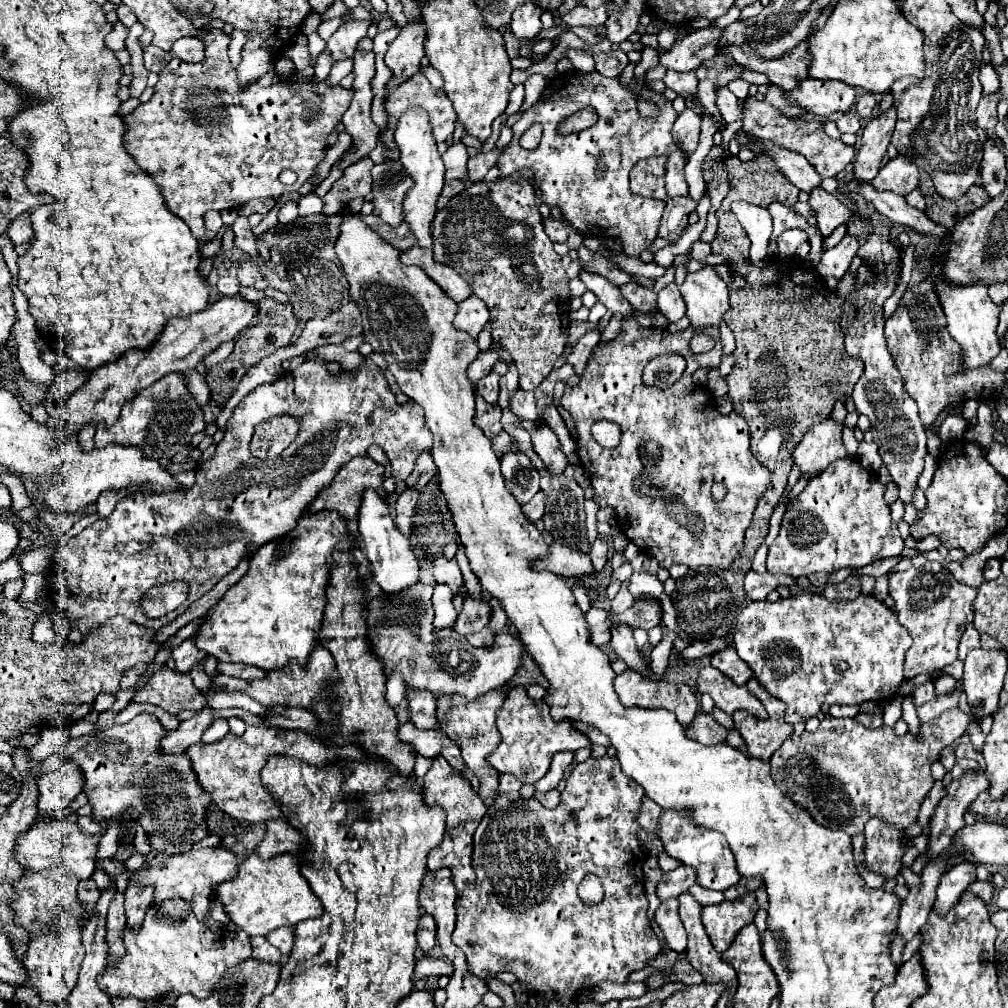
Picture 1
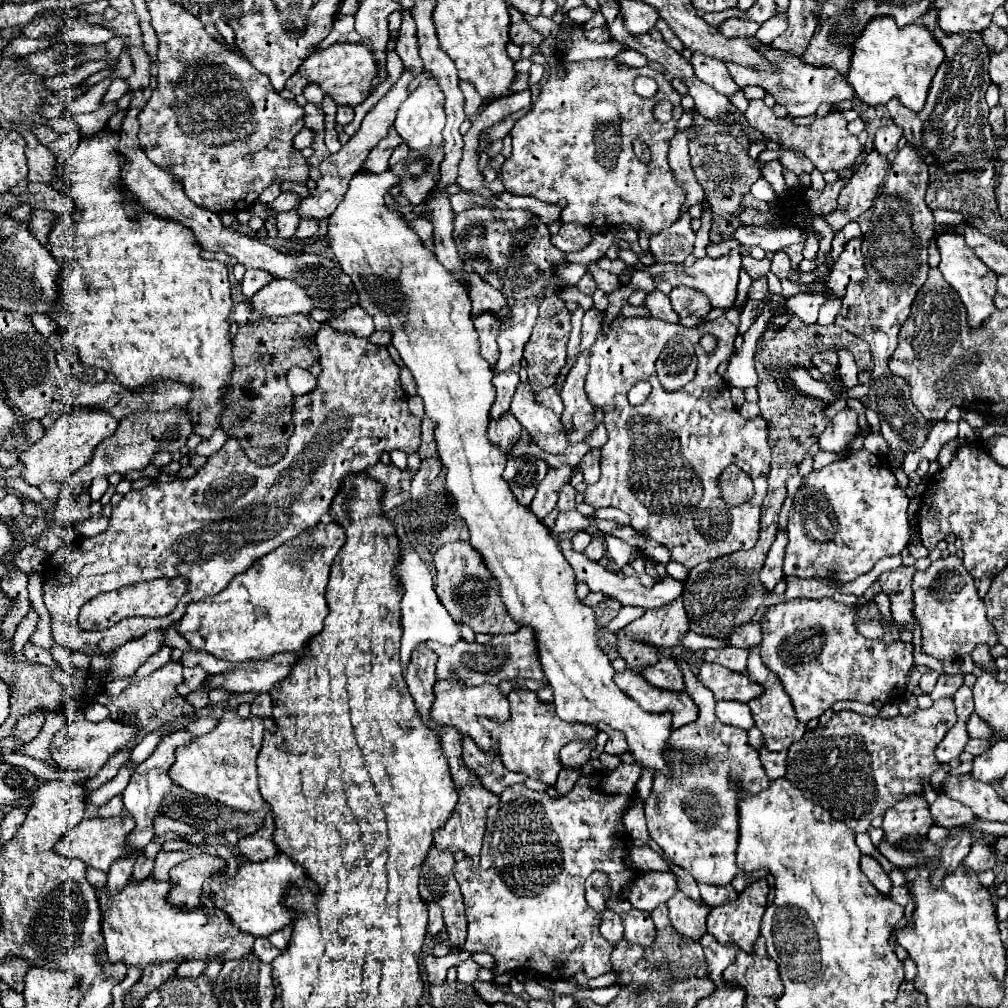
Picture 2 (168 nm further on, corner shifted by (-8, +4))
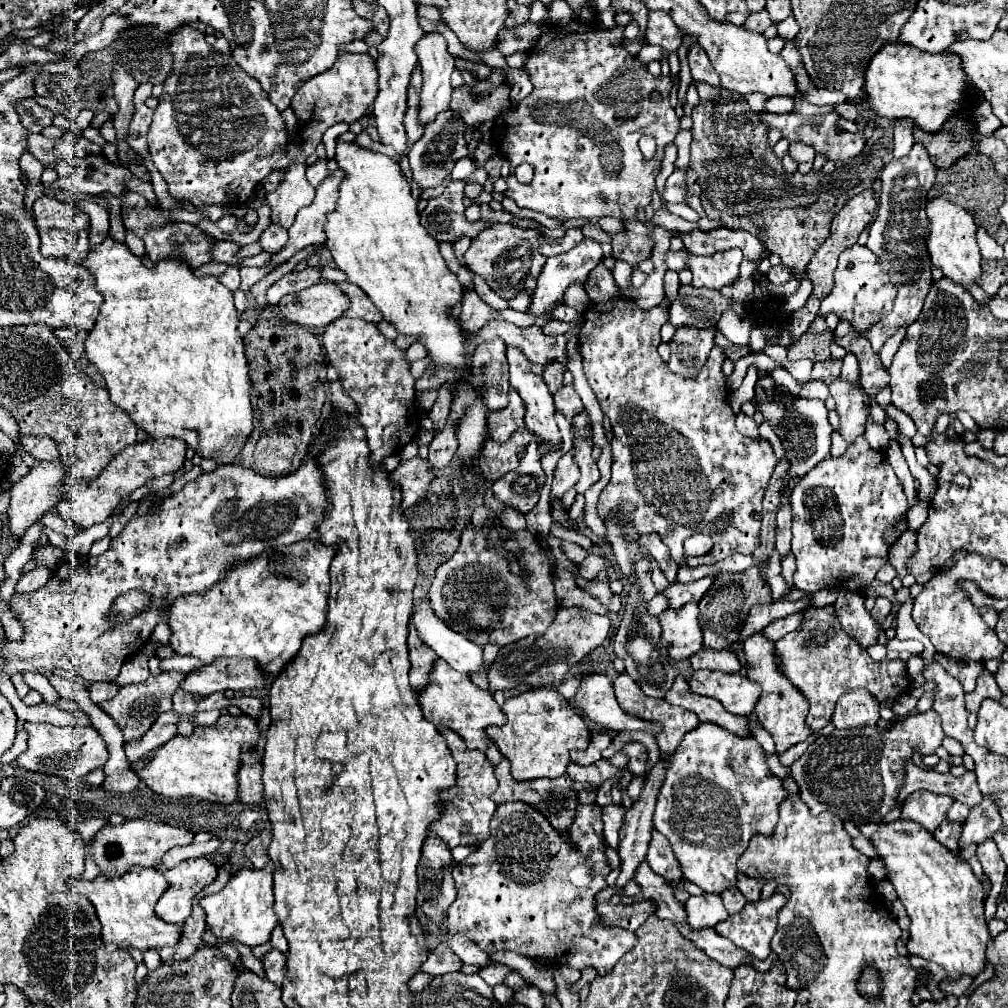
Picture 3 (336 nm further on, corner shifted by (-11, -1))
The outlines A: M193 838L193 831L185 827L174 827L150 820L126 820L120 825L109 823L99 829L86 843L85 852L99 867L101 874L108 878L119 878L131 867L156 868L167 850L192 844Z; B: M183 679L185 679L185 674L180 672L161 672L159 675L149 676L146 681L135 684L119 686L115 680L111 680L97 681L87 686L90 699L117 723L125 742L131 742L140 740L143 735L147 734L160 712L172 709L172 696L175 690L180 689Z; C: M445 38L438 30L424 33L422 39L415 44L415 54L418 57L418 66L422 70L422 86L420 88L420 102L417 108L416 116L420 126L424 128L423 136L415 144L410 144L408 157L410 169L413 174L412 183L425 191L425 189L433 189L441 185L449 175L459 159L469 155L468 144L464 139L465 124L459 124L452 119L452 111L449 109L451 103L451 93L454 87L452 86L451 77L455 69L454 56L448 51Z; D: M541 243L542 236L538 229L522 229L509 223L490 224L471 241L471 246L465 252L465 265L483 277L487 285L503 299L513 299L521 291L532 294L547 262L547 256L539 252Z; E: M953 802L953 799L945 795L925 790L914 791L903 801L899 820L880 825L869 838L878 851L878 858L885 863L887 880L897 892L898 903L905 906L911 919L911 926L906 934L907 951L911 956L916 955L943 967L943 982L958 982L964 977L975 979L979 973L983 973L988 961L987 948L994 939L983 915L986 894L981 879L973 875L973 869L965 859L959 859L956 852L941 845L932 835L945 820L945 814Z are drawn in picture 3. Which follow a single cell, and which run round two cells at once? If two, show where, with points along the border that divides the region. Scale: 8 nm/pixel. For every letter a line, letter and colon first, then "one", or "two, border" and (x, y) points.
A: one
B: two, border (120, 686), (115, 694), (98, 704)
C: two, border (449, 110), (443, 110), (432, 122), (423, 127)
D: one
E: two, border (899, 818), (914, 821), (924, 826), (931, 833)

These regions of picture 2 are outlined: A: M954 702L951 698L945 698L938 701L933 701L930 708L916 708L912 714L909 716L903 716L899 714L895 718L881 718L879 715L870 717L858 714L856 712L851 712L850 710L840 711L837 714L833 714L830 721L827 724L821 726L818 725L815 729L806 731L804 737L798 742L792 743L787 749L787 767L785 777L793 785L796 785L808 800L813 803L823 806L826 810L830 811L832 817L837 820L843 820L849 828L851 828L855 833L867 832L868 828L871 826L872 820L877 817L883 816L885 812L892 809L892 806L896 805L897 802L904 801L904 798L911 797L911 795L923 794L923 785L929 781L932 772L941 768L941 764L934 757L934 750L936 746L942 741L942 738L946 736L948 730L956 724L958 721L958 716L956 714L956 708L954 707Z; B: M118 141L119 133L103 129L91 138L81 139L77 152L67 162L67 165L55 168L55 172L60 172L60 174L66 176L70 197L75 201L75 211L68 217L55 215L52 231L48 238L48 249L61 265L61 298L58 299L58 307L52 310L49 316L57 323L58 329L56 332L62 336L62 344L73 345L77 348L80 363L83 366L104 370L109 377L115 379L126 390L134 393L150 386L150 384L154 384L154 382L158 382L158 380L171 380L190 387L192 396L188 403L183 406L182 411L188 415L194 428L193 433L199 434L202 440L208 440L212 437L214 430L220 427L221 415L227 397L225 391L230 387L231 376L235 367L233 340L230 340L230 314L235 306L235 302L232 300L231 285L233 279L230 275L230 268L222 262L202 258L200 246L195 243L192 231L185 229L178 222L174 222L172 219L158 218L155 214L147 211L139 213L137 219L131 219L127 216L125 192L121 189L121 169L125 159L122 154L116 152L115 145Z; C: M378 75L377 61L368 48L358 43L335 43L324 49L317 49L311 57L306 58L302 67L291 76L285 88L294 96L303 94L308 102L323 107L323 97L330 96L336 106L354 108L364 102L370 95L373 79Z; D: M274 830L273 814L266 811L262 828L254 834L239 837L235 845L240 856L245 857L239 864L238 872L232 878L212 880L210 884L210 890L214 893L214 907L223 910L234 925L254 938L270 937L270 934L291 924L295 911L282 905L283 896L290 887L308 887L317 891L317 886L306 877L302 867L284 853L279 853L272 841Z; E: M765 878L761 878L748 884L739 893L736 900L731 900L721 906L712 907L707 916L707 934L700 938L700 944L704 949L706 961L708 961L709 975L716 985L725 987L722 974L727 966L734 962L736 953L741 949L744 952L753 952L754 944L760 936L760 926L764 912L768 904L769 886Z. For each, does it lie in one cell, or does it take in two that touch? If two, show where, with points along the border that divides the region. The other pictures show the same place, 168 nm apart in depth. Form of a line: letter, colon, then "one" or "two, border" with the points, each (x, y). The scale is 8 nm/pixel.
A: one
B: one
C: two, border (303, 93), (302, 91), (310, 83), (315, 83), (323, 94)
D: two, border (279, 853), (260, 861), (245, 860)
E: two, border (707, 933), (720, 943), (734, 944), (739, 948)

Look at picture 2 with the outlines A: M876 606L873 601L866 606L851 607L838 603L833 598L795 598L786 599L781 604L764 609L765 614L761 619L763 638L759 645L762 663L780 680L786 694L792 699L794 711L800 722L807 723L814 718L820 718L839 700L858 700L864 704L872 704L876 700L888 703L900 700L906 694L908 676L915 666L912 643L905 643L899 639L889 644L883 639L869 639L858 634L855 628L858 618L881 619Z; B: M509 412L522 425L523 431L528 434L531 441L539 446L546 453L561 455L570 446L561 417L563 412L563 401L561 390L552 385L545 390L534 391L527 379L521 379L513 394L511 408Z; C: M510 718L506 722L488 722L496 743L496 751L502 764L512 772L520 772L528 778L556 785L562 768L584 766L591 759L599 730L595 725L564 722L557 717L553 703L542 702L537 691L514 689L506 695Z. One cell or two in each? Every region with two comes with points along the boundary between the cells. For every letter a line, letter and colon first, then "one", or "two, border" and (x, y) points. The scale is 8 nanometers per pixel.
A: one
B: two, border (536, 392), (537, 400), (559, 416)
C: two, border (594, 738), (568, 742), (559, 751), (562, 767)

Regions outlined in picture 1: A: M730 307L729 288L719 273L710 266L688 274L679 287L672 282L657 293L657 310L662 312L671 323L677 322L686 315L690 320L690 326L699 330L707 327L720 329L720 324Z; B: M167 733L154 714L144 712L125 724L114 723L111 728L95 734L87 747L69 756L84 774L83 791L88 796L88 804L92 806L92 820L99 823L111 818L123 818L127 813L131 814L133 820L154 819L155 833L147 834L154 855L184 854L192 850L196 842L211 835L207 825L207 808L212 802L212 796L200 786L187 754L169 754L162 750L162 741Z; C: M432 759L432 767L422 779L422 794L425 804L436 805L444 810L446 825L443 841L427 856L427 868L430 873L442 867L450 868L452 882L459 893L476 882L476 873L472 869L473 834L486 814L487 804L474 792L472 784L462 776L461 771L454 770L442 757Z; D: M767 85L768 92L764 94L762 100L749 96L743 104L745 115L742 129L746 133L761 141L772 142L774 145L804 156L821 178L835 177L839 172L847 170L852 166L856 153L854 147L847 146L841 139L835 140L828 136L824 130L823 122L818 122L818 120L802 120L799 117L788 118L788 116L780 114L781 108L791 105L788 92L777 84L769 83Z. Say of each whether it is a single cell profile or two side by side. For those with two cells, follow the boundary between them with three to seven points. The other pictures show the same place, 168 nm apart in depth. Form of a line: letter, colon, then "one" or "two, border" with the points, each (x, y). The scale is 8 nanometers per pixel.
A: two, border (679, 287), (683, 301), (686, 314)
B: one
C: one
D: one

